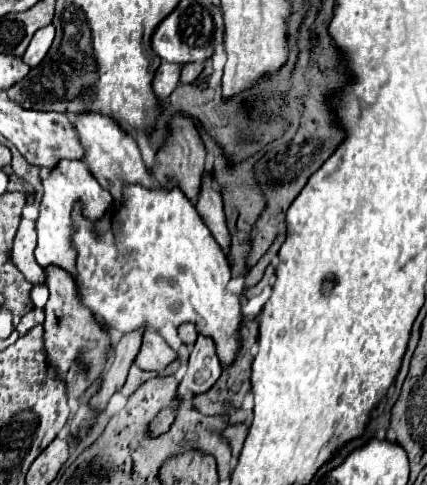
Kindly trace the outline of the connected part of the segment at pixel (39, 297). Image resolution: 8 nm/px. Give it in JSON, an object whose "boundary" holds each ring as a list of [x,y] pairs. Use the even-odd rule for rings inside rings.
{"boundary":[[[45,284],[34,286],[30,292],[30,298],[35,307],[43,309],[49,298],[47,286]]]}

